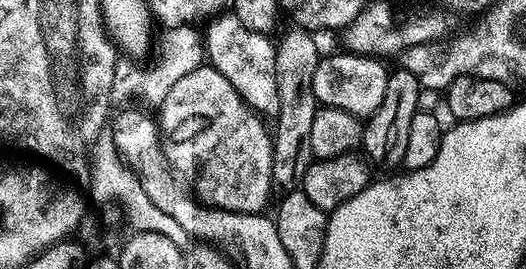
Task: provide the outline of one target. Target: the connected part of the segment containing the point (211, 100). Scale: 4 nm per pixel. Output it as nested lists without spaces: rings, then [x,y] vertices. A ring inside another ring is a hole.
[[[203,66],[179,78],[170,86],[158,114],[158,127],[167,143],[188,144],[188,156],[196,160],[195,195],[207,207],[257,214],[267,209],[264,207],[274,193],[272,136],[264,129],[265,121],[240,99],[238,90],[216,68]]]

